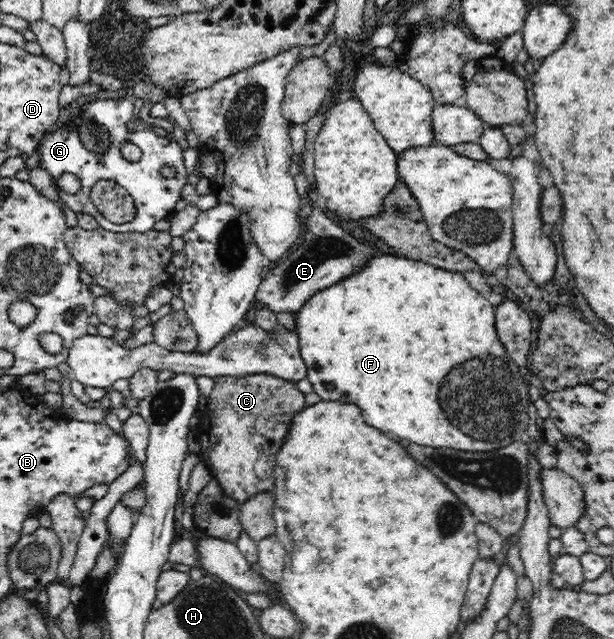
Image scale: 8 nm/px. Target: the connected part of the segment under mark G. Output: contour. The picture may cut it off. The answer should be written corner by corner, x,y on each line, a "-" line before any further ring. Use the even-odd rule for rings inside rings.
125,96
121,98
105,98
105,99
95,99
85,102
77,108
75,114
71,117
71,120
63,126
55,125
55,130
51,128
50,131
43,134
43,138
39,139
38,145
34,148
34,151
39,156
38,167
45,170
51,175
51,178
59,178
63,172
73,173
83,181
83,190
79,194
65,194
64,192
58,192
58,198
64,202
73,212
76,214
90,214
99,224
100,228
106,230
107,232
149,232
149,230
154,230
153,226
159,222
159,220
167,219
172,217
178,208
182,205
181,200
181,190
185,186
187,180
187,173
185,171
185,165
183,163
183,151
179,147
179,143
174,140
173,137
167,133
159,132
154,127
144,126
137,123
136,121
136,109
138,105
137,102
127,98
-
83,125
101,125
105,131
107,131
108,143
106,144
106,149
99,153
99,151
89,151
85,148
81,139
81,126
-
129,140
133,144
137,144
142,150
142,157
136,161
129,161
123,157
121,153
121,141
-
163,168
173,168
175,173
172,178
167,178
161,173
-
103,179
113,179
117,181
124,189
128,190
128,193
134,198
135,204
137,205
137,218
129,224
115,224
109,222
92,203
90,199
90,190
93,185
96,184
98,180

